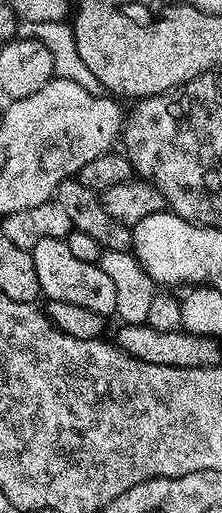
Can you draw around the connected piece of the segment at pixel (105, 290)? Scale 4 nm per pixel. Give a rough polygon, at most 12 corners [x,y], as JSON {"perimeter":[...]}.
{"perimeter":[[65,239],[30,253],[41,295],[105,316],[118,300],[99,264],[78,260]]}

